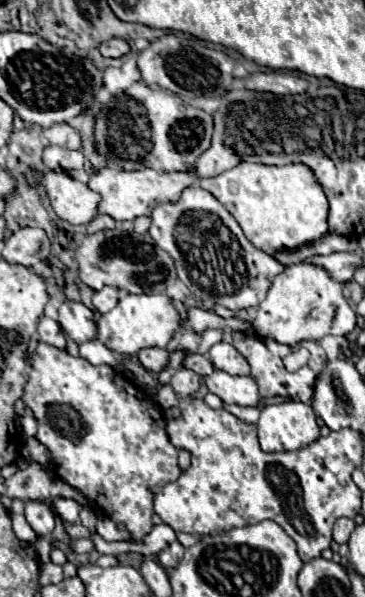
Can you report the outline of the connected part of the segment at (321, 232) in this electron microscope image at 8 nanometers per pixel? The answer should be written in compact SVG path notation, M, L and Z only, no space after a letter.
M240 163L230 171L224 171L218 177L202 179L200 185L210 191L240 223L244 235L250 239L254 247L268 255L276 255L284 249L292 251L298 247L304 247L312 241L318 241L328 233L328 199L322 191L322 187L316 183L312 171L306 165L282 165L282 167L270 167L270 165L258 165L258 163Z

